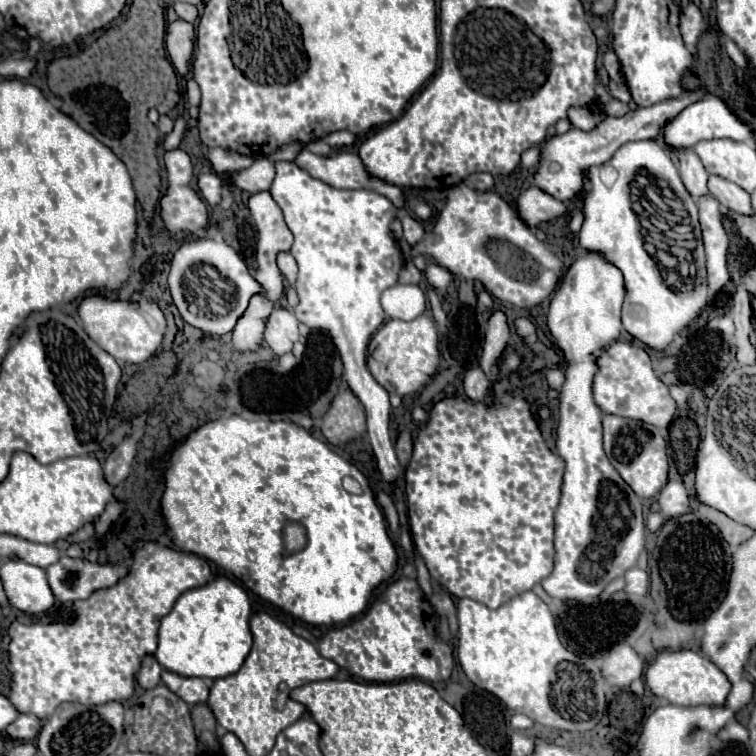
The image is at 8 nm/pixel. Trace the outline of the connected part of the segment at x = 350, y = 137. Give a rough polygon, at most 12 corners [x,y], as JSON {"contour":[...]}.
{"contour":[[343,130],[324,139],[331,147],[353,145],[356,137]]}

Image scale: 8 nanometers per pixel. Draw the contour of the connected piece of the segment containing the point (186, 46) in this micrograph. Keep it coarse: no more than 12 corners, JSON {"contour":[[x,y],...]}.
{"contour":[[170,23],[166,49],[176,73],[190,71],[194,27]]}

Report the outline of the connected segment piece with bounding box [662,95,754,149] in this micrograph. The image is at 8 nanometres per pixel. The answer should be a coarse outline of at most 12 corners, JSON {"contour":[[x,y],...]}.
{"contour":[[722,97],[688,105],[662,129],[664,143],[750,141],[754,131]]}

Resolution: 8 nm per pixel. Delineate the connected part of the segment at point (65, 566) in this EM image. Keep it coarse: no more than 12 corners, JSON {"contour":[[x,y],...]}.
{"contour":[[60,557],[46,569],[60,603],[120,583],[130,565]]}

